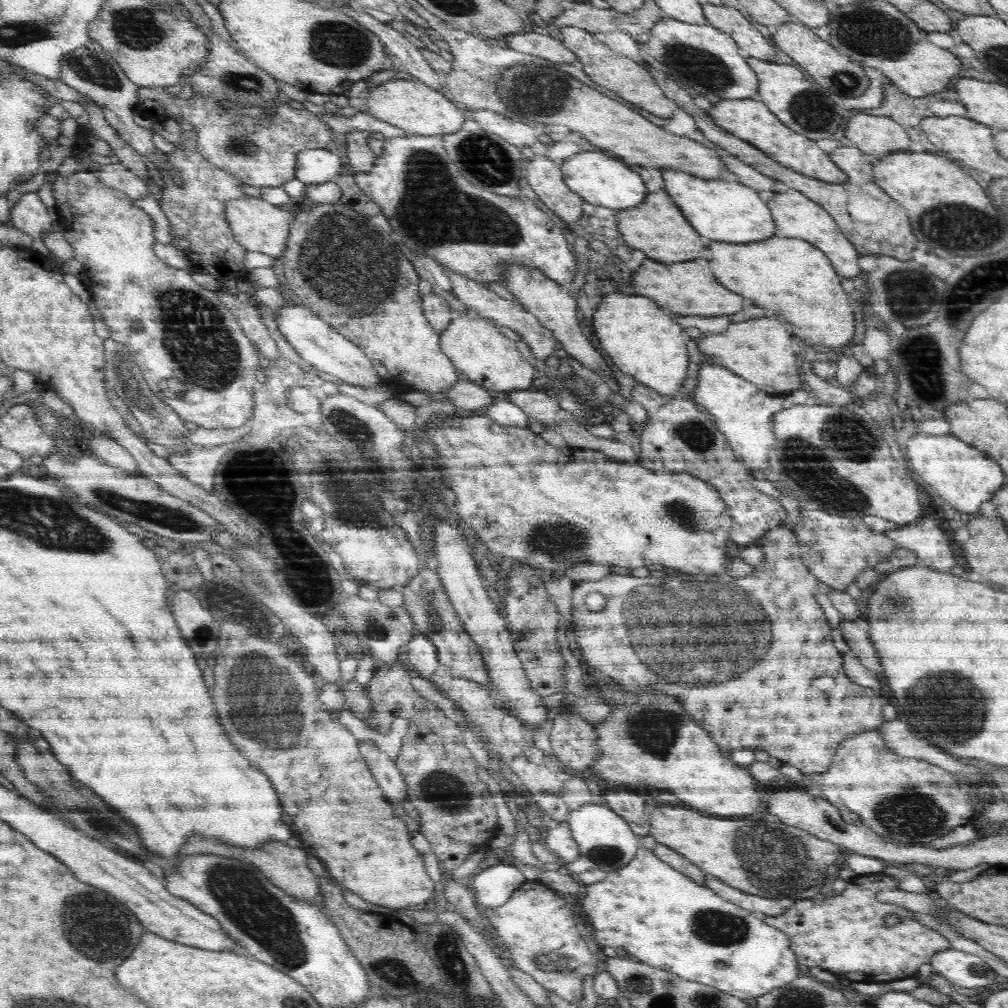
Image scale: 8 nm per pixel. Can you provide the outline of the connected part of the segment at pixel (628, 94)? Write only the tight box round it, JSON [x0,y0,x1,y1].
[560,26,677,119]

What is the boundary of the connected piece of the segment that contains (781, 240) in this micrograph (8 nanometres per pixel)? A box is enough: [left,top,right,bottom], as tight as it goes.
[707,237,854,351]

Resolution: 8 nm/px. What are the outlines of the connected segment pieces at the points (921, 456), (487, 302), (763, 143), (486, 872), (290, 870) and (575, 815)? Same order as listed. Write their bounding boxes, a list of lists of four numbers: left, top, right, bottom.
[[904,433,1004,514],[443,267,559,360],[708,97,849,184],[472,864,526,909],[180,836,323,908],[565,804,640,876]]

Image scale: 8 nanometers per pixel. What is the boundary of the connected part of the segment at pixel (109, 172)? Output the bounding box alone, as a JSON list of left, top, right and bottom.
[95,163,150,200]

